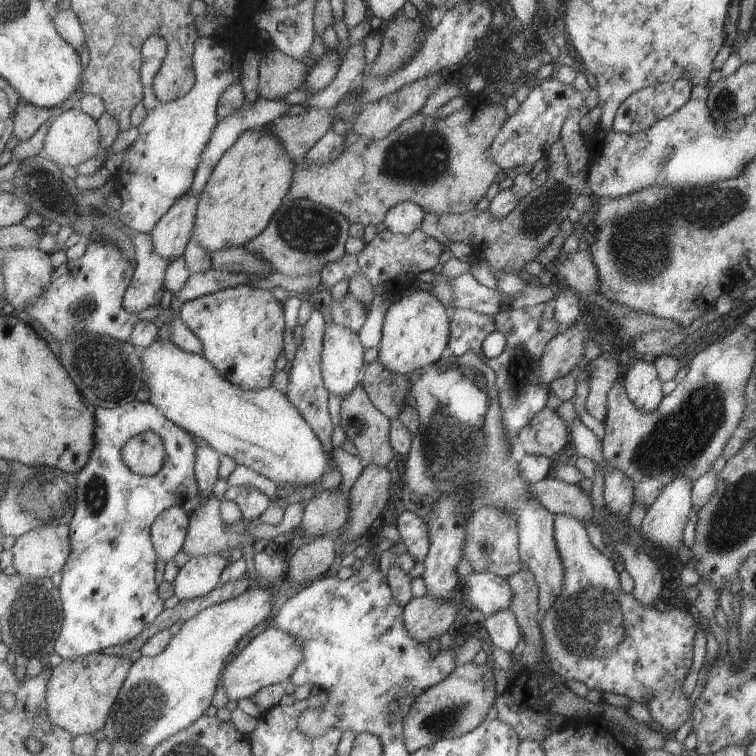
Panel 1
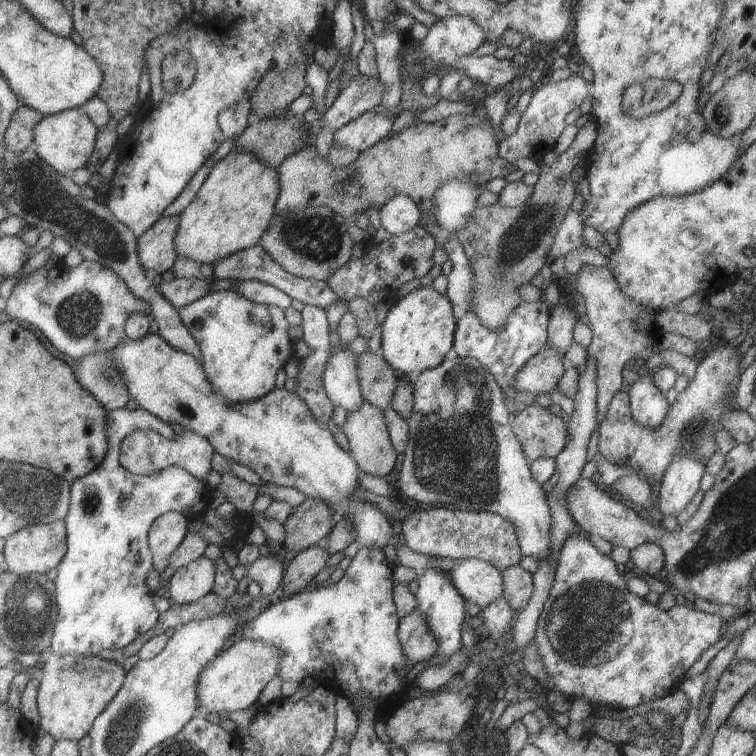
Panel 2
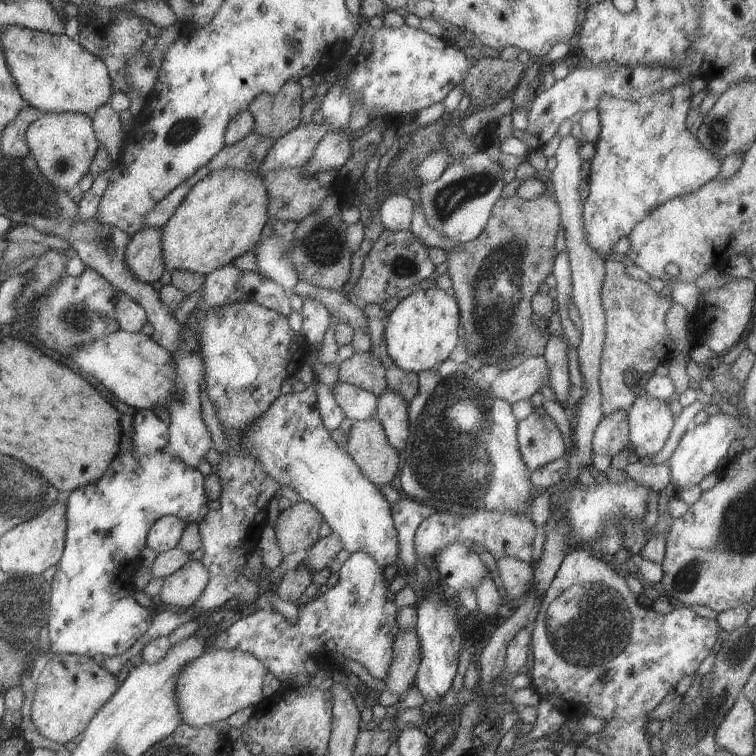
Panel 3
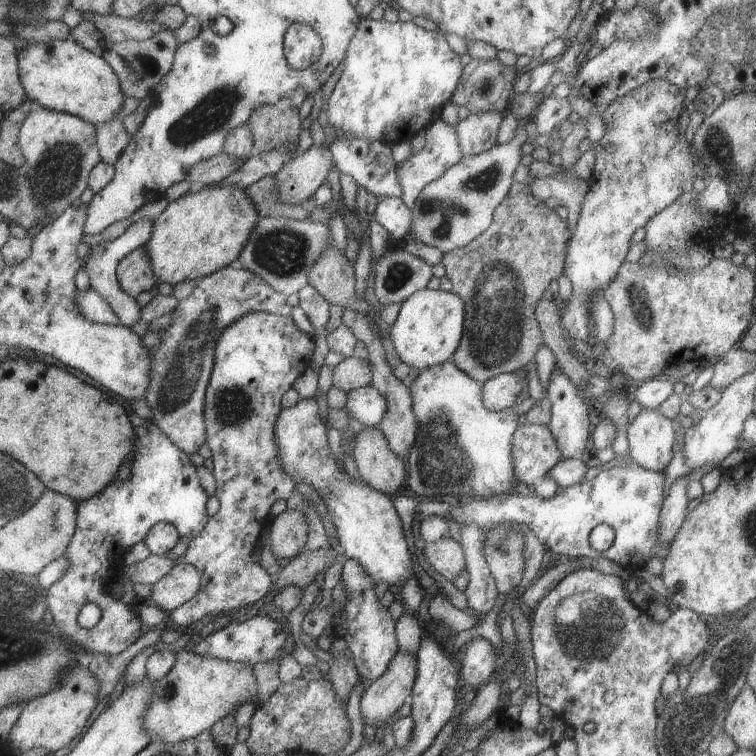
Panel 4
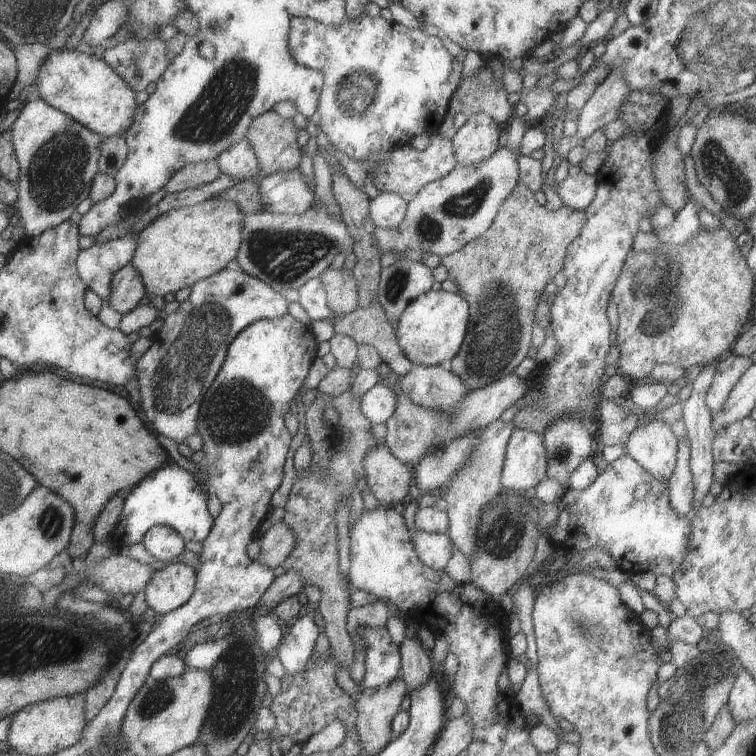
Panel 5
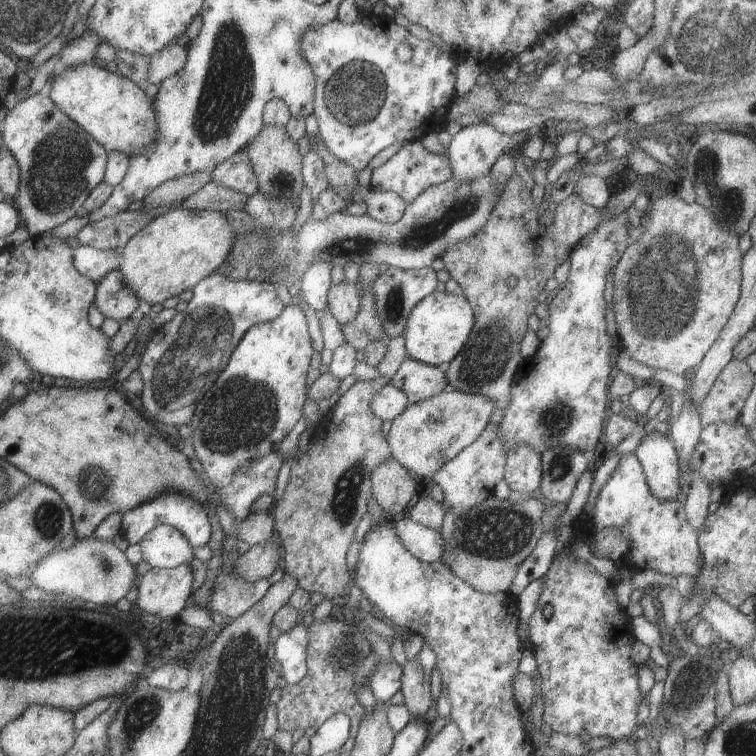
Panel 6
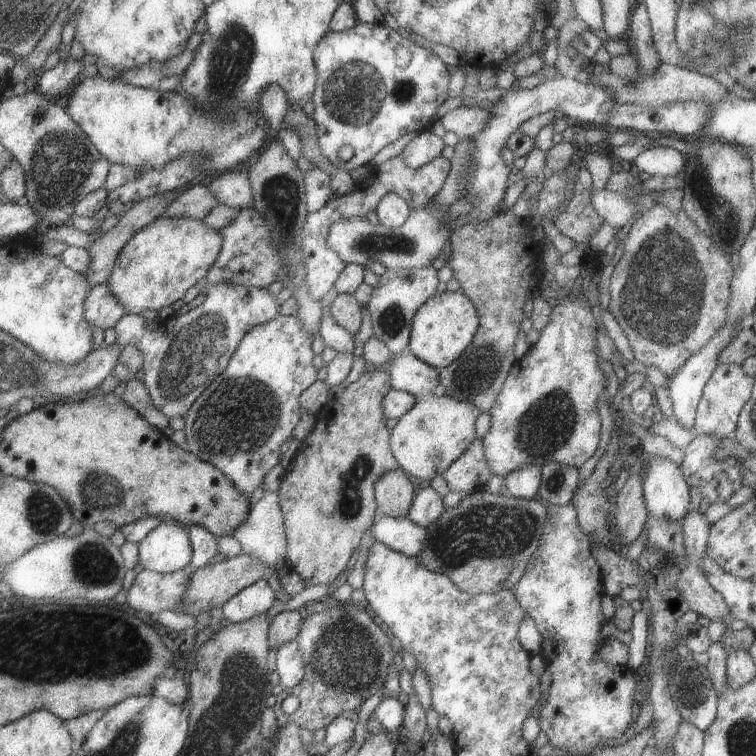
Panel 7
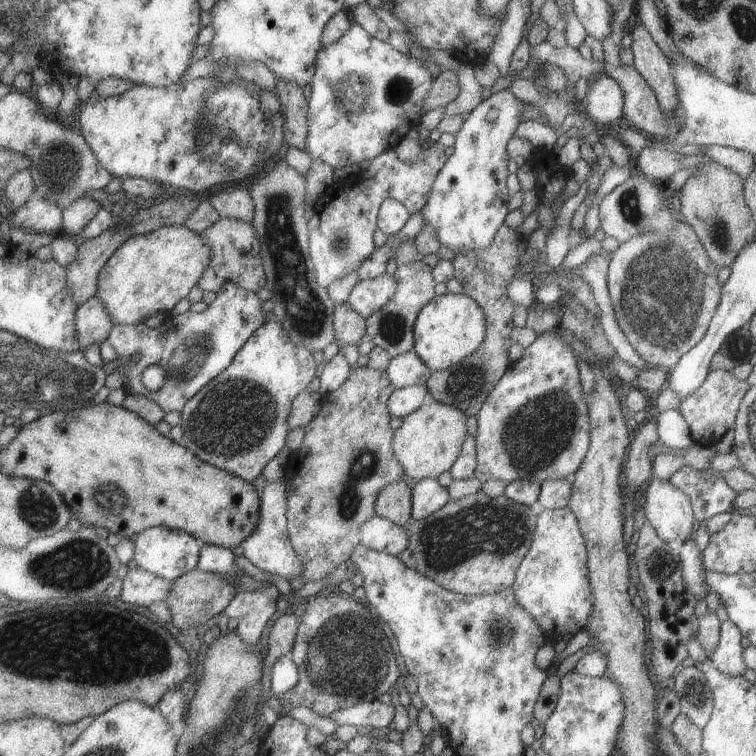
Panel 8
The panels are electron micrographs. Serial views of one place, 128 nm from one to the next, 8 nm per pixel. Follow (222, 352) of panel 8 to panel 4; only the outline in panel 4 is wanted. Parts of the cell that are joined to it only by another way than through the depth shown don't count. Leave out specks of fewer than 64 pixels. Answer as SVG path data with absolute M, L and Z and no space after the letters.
M241 267L220 268L196 281L196 286L172 312L169 327L160 332L160 343L150 350L150 381L143 399L150 407L153 421L167 438L185 454L195 454L206 442L204 392L213 366L216 338L227 325L253 311L289 316L286 296L273 290L256 274Z

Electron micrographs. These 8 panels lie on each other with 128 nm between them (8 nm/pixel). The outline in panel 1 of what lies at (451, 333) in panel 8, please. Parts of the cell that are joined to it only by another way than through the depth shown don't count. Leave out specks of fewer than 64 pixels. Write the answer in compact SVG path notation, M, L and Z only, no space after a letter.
M409 291L400 295L385 312L377 361L397 375L412 373L437 362L449 340L450 313L430 292Z

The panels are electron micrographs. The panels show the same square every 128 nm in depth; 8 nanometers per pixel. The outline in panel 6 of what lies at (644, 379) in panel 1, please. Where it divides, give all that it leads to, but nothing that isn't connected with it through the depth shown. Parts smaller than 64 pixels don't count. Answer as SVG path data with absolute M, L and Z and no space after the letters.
M652 427L633 450L642 466L648 489L661 501L678 500L678 476L680 475L677 453L670 437Z

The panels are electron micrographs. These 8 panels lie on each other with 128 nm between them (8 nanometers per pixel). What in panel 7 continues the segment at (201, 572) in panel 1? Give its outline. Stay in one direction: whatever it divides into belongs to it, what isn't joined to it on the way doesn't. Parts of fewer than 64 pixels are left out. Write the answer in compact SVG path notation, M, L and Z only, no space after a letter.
M190 564L175 572L163 574L143 569L135 575L126 593L127 604L153 616L166 608L177 609L178 601L182 600L194 570Z

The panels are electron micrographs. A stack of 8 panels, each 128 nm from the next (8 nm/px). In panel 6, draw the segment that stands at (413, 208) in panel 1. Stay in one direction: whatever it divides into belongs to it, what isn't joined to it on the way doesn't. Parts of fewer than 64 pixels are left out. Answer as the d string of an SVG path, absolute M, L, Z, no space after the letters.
M367 189L362 194L366 215L380 223L397 222L404 213L406 202L391 191Z

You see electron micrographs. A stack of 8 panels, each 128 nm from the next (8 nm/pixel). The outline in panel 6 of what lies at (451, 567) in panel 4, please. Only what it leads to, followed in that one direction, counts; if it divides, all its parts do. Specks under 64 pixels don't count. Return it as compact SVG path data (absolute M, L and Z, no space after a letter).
M395 517L395 532L403 546L421 562L439 561L444 553L444 540L438 530L413 522L410 517Z

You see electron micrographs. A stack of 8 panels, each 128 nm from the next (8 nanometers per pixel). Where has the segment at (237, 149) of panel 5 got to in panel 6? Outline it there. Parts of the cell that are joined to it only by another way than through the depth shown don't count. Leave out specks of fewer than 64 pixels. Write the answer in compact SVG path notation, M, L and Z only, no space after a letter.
M245 148L239 149L225 160L218 162L210 174L213 182L242 192L248 198L258 190L256 176Z

